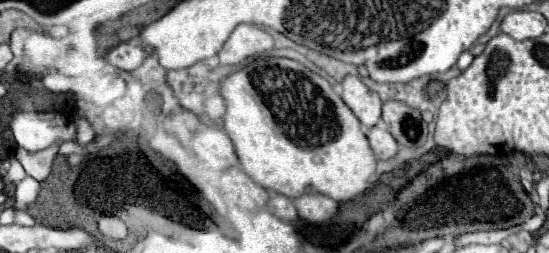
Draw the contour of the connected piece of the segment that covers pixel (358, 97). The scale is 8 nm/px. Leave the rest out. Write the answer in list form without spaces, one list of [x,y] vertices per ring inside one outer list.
[[[345,76],[341,86],[343,86],[341,98],[359,118],[359,122],[365,128],[377,126],[381,122],[381,108],[383,108],[381,98],[375,92],[371,92],[357,76]]]

